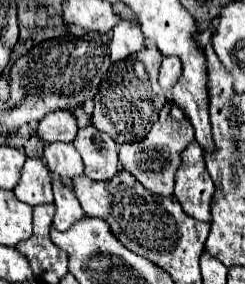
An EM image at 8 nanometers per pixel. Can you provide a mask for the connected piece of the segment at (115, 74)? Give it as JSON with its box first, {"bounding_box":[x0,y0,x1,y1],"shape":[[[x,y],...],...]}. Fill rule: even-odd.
{"bounding_box":[94,47,166,143],"shape":[[[144,47],[136,55],[118,61],[108,71],[108,81],[104,81],[94,97],[94,127],[108,133],[116,143],[134,143],[142,141],[152,123],[156,123],[160,109],[164,107],[166,93],[158,85],[158,69],[162,55],[156,47]]]}

